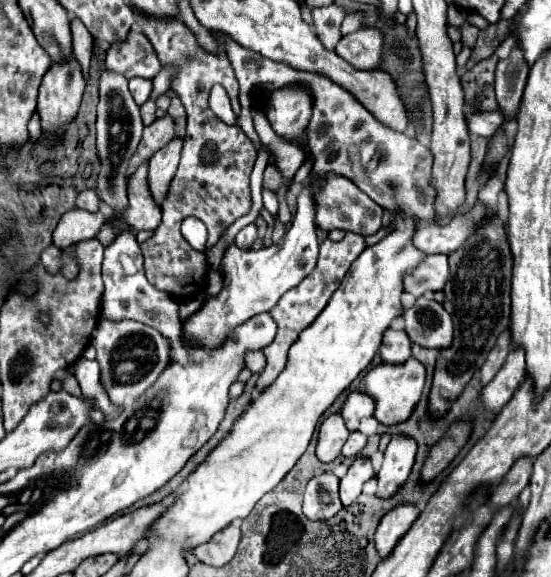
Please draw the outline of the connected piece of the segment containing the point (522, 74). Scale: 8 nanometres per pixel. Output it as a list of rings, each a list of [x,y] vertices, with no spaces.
[[[514,46],[510,56],[506,60],[498,62],[498,68],[496,68],[496,100],[502,108],[506,124],[512,120],[512,114],[518,110],[528,72],[530,72],[530,66],[526,64],[520,46]]]

